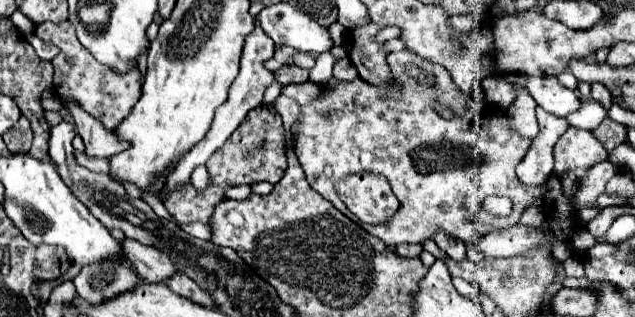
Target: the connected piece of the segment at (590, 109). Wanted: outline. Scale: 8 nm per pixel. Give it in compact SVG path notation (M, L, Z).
M589 100L589 102L583 102L579 112L573 112L571 116L567 116L567 120L569 120L571 126L577 126L577 128L583 128L583 130L595 130L603 122L605 114L607 114L605 108L601 108L593 100Z

